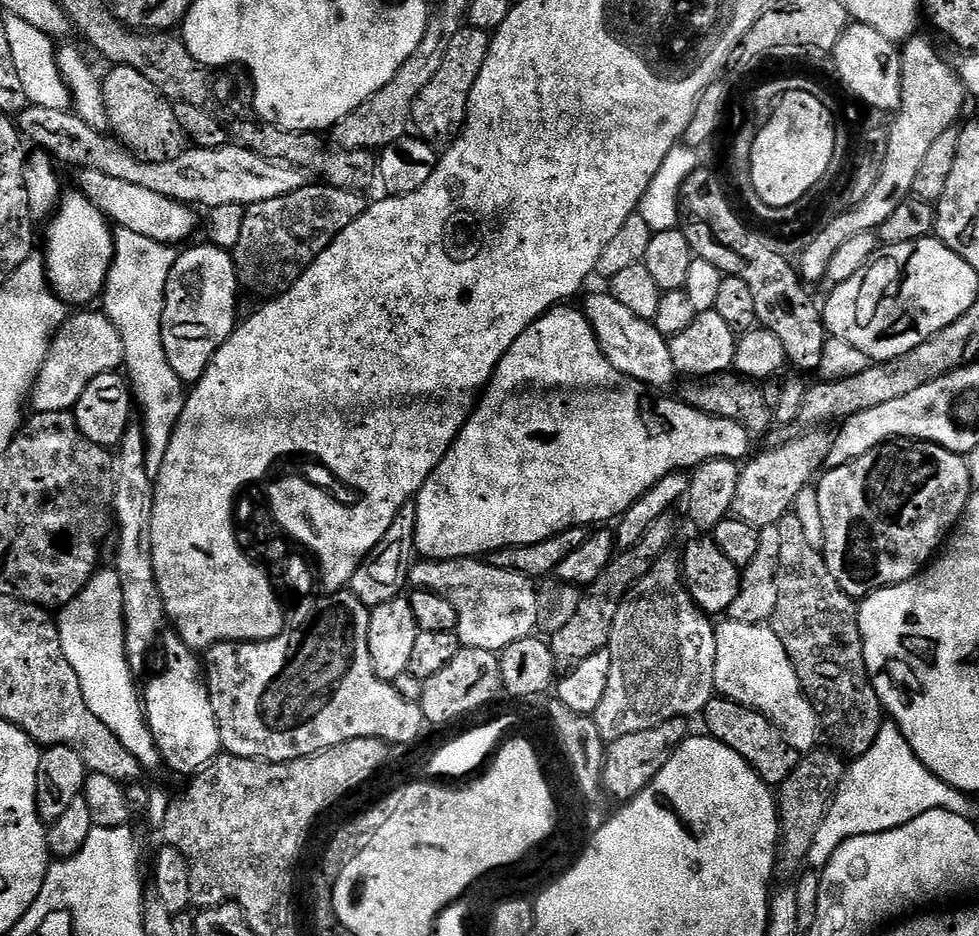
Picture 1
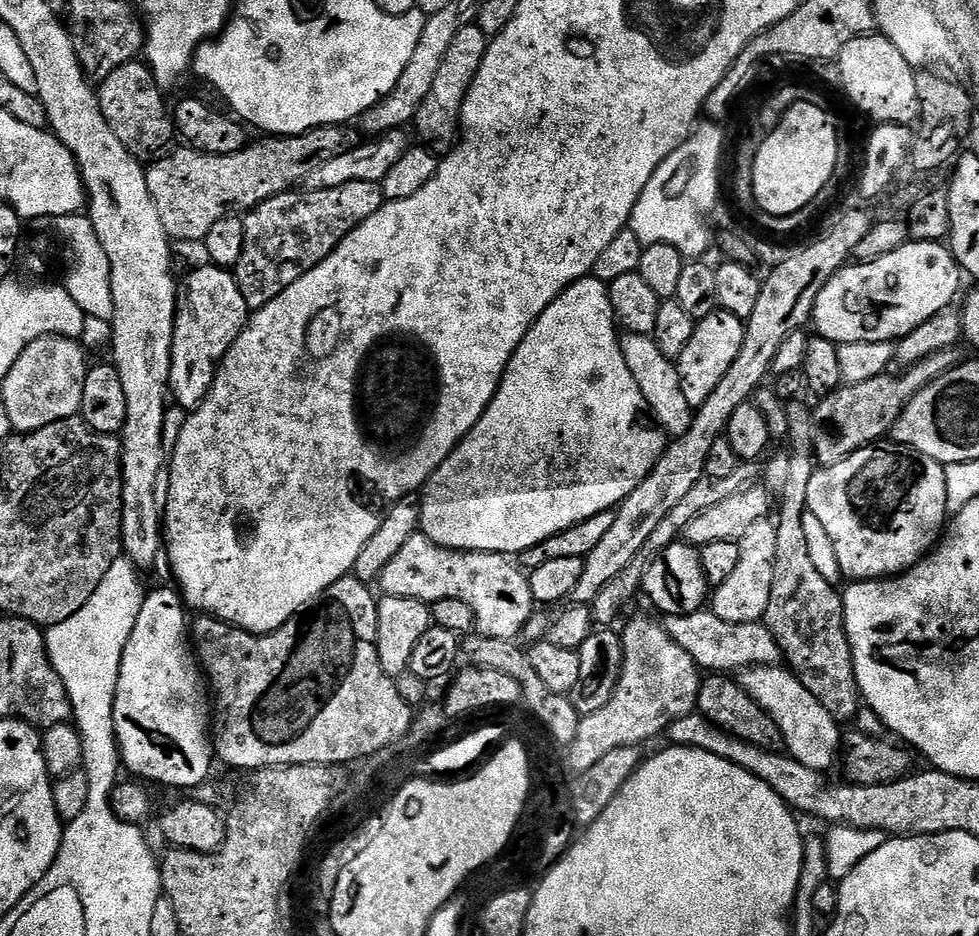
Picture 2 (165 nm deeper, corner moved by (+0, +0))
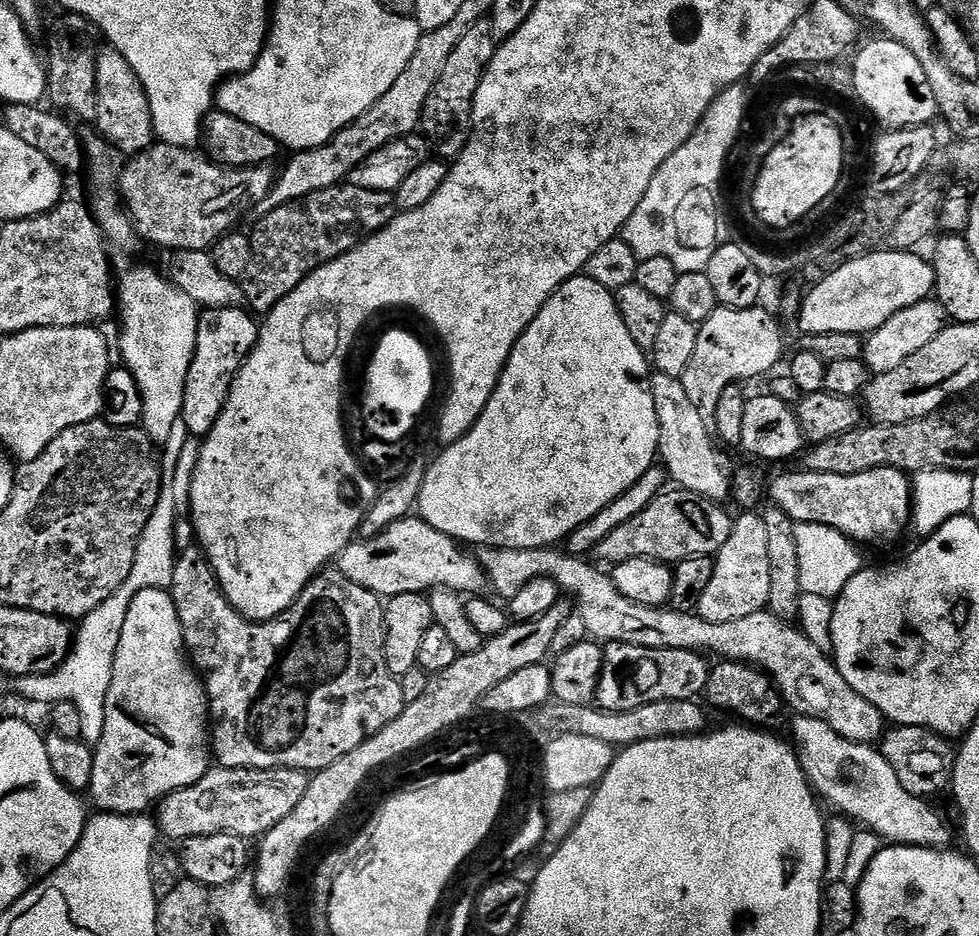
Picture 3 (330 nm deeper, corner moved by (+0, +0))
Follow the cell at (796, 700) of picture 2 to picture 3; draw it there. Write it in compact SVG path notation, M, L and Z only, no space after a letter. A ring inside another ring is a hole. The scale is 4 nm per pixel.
M796 716L793 721L790 740L800 757L800 768L813 792L827 807L829 804L837 808L841 817L855 822L861 829L892 846L935 850L949 847L947 844L952 836L928 805L931 803L911 796L902 782L898 782L898 774L894 774L890 762L886 762L884 755L873 745L850 742L834 734L826 722L808 716Z

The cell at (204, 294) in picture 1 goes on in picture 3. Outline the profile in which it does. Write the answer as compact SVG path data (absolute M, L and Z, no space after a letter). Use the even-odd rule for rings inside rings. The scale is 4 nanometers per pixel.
M243 307L206 308L201 311L196 353L190 362L190 374L186 374L186 394L182 394L180 419L183 431L189 437L203 438L210 434L210 430L214 430L214 422L218 422L218 414L222 414L226 406L230 386L259 337L257 317Z

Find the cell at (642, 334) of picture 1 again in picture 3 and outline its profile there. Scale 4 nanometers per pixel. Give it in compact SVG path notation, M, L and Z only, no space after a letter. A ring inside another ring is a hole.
M656 372L651 377L650 383L654 410L658 414L660 427L658 456L662 461L664 471L668 474L669 481L677 489L699 496L701 501L724 502L720 501L724 499L727 501L730 496L729 473L724 473L724 468L720 465L713 429L706 422L702 422L698 410L690 403L690 398L686 398L683 379L675 380L666 374ZM712 440L714 445L712 445Z

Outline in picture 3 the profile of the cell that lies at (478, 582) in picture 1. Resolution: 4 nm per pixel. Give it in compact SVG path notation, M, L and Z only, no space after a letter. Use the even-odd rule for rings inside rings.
M413 514L394 522L372 540L353 540L336 557L334 564L340 567L337 568L339 575L381 598L415 592L431 594L437 588L461 594L483 593L480 591L486 588L484 569L475 555L467 556L463 550L452 537Z

